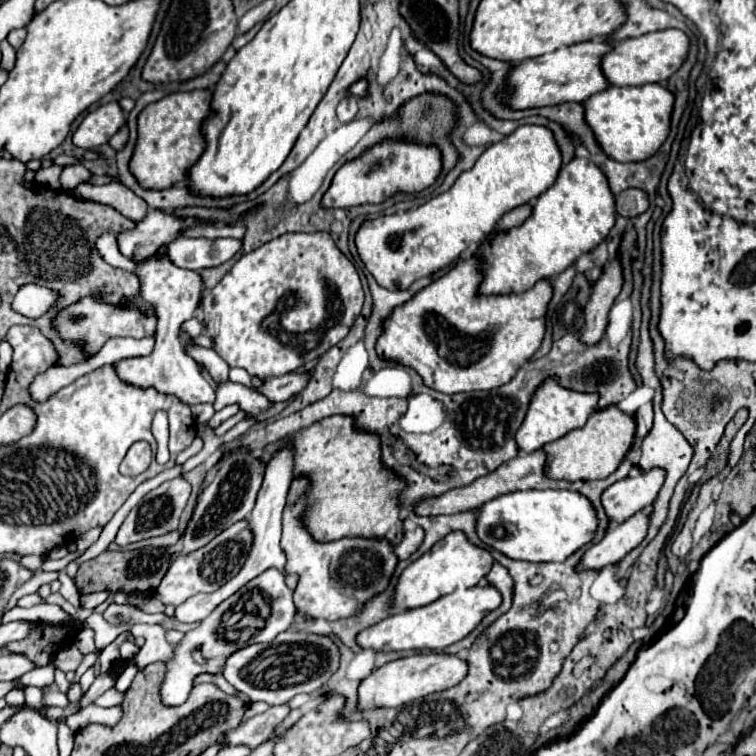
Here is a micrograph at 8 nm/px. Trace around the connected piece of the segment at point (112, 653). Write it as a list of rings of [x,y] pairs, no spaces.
[[[122,632],[112,644],[108,644],[106,648],[102,648],[100,652],[98,652],[98,662],[100,662],[100,676],[104,676],[104,674],[112,674],[112,672],[116,672],[118,670],[118,666],[122,664],[122,660],[120,660],[120,652],[118,652],[118,646],[128,638],[128,634],[130,632]]]

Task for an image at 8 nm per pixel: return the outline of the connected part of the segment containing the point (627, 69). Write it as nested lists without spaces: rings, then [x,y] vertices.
[[[676,28],[658,30],[656,34],[644,34],[640,38],[628,38],[614,46],[612,52],[608,52],[602,58],[602,72],[614,86],[640,86],[648,82],[664,84],[688,58],[690,50],[690,38]]]

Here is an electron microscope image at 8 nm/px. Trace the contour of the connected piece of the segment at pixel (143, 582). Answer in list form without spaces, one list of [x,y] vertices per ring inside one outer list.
[[[142,548],[142,550],[126,550],[126,552],[102,552],[100,556],[82,562],[78,572],[76,572],[76,586],[82,594],[88,592],[98,592],[98,590],[108,590],[108,592],[118,592],[120,588],[124,594],[132,592],[152,592],[158,582],[162,580],[164,572],[168,570],[170,556],[164,548]]]

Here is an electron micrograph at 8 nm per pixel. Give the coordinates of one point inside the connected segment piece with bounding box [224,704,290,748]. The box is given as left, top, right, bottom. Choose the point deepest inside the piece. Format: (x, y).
(253, 732)

